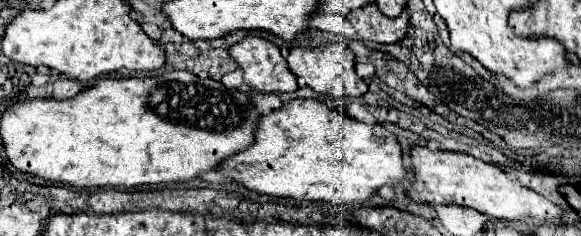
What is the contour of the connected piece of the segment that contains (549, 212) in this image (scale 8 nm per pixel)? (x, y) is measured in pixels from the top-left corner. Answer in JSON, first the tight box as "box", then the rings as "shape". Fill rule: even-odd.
{"box":[406,146,562,220],"shape":[[[412,146],[410,158],[412,158],[414,182],[406,190],[406,194],[414,202],[420,202],[420,204],[426,202],[436,206],[458,204],[458,206],[474,208],[486,216],[506,218],[506,220],[518,220],[524,216],[530,216],[536,220],[554,220],[562,214],[562,210],[556,204],[536,194],[534,190],[526,188],[518,180],[510,178],[496,164],[488,164],[484,160],[478,160],[462,152],[442,152],[442,150],[432,152],[426,146]]]}

